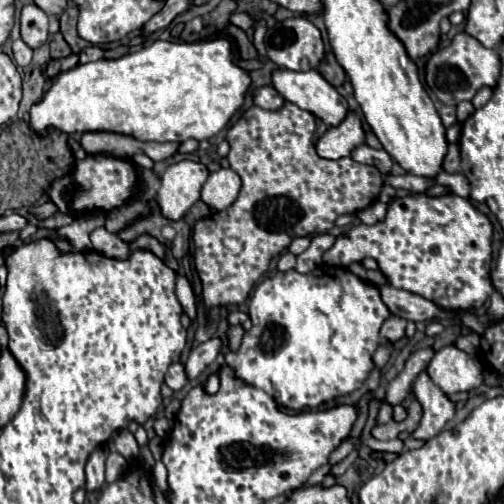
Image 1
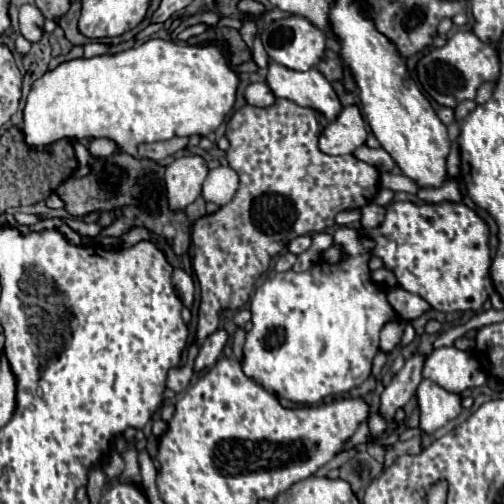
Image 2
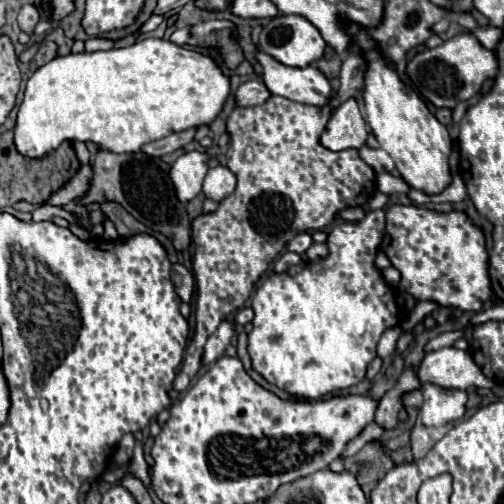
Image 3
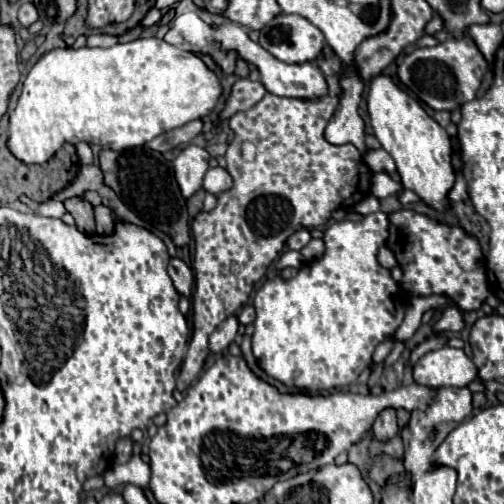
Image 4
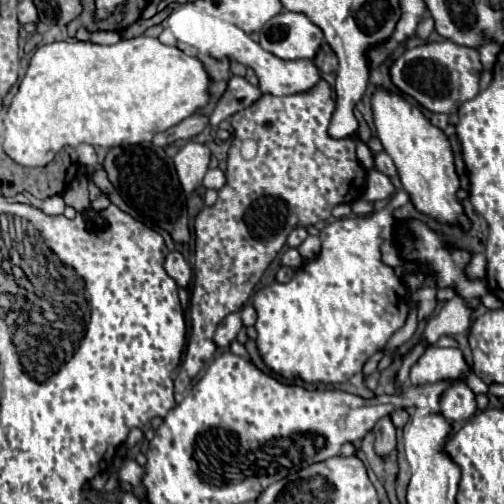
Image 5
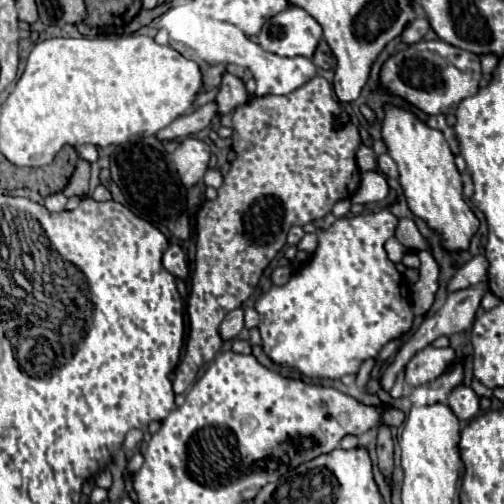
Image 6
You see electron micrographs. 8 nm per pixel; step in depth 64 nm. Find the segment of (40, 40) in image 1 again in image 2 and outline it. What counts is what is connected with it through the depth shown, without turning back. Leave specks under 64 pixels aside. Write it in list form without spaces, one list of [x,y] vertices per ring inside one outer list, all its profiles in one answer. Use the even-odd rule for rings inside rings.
[[[24,4],[20,8],[20,32],[24,38],[28,38],[30,42],[40,40],[42,24],[44,24],[44,16],[34,4]]]

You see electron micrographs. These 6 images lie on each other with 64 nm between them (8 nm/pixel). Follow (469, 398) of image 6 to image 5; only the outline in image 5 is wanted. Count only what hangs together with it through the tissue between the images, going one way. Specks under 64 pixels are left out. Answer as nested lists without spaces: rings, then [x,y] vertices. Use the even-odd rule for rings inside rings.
[[[454,382],[440,400],[440,412],[452,422],[468,420],[476,414],[476,394],[466,386],[466,382]]]

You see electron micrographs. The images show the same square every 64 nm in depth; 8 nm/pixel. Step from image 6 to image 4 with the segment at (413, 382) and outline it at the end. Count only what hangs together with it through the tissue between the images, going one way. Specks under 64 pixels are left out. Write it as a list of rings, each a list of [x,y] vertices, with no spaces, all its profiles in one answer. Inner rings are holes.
[[[450,346],[428,352],[414,366],[414,382],[430,388],[468,386],[476,378],[476,366],[464,350]]]

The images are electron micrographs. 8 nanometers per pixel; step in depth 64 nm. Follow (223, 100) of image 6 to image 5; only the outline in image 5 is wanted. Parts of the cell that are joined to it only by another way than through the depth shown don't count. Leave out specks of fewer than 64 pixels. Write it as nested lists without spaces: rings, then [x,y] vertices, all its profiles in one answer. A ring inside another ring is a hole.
[[[232,76],[232,78],[228,80],[226,92],[220,96],[220,100],[218,100],[218,104],[216,104],[216,108],[214,108],[212,116],[210,116],[210,124],[212,124],[212,126],[218,126],[224,118],[232,116],[232,114],[238,112],[238,110],[248,108],[248,106],[250,106],[252,102],[256,102],[260,96],[262,96],[262,94],[260,94],[258,86],[248,84],[248,82],[246,82],[244,78],[240,78],[240,76]]]

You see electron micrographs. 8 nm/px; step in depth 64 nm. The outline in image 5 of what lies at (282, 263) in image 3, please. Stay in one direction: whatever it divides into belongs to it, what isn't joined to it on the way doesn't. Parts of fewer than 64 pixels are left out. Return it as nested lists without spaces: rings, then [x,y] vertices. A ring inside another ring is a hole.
[[[288,248],[288,250],[282,254],[282,264],[284,264],[284,266],[296,268],[296,266],[300,266],[300,262],[302,262],[302,256],[298,254],[296,248]]]

